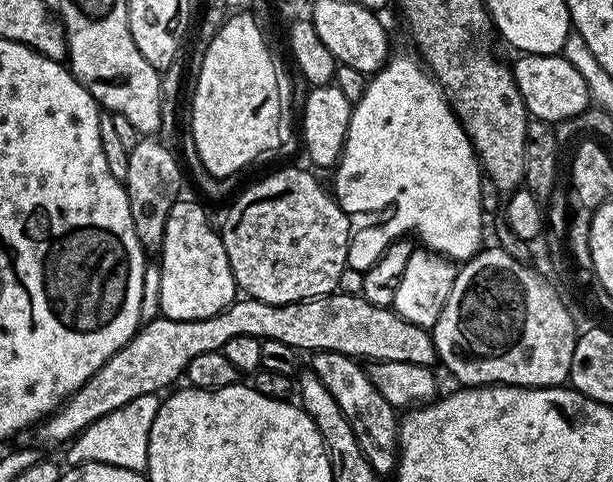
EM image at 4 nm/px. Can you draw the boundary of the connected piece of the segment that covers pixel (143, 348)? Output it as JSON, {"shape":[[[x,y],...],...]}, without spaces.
{"shape":[[[333,293],[307,299],[301,303],[270,305],[266,301],[237,298],[226,309],[198,321],[177,319],[149,319],[132,336],[130,342],[114,357],[104,362],[73,395],[69,395],[51,415],[45,415],[35,424],[35,442],[67,444],[85,431],[94,421],[122,409],[134,397],[155,395],[163,387],[171,388],[176,378],[188,370],[190,361],[202,353],[223,352],[226,341],[234,337],[254,337],[283,341],[298,353],[342,353],[357,361],[373,359],[376,363],[391,365],[409,363],[432,367],[437,362],[436,346],[429,328],[410,325],[391,306],[379,307],[364,299],[360,293]]]}

